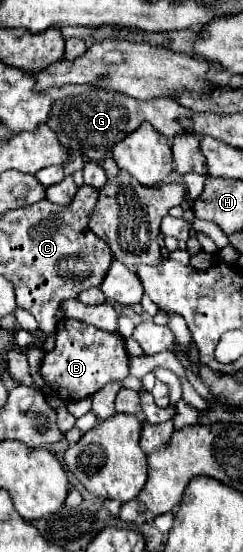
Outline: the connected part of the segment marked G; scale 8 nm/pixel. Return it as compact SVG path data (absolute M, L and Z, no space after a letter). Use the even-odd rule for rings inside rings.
M97 88L91 92L83 92L79 96L57 100L47 124L51 126L51 130L55 130L63 148L77 150L87 160L103 162L107 154L113 150L113 146L123 138L127 138L127 134L135 132L143 122L149 122L155 130L159 130L159 134L163 134L169 140L173 140L179 134L189 134L189 130L179 120L191 118L191 114L193 114L191 110L183 108L175 100L159 98L155 102L149 102L149 100L143 102L143 100L127 98L125 94L119 94L119 92Z

